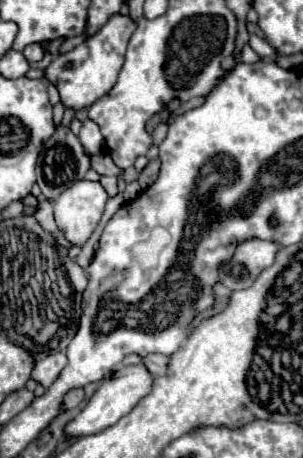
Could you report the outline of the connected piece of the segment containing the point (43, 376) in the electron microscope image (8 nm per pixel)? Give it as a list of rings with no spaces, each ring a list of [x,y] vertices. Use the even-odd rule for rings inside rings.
[[[63,351],[51,353],[51,355],[47,355],[45,359],[41,359],[41,361],[35,363],[35,369],[33,369],[31,377],[47,389],[47,387],[57,379],[57,375],[61,373],[61,369],[63,369],[65,365],[67,365],[67,357],[65,357]]]

